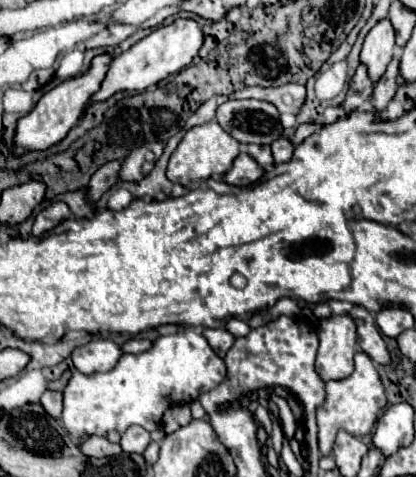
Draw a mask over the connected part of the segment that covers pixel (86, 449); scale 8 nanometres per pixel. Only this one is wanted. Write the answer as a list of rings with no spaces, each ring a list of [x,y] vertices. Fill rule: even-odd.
[[[90,436],[82,446],[80,450],[86,454],[86,456],[92,456],[92,458],[108,458],[112,454],[120,454],[122,448],[120,444],[112,444],[108,442],[106,438],[100,438],[100,436]]]

